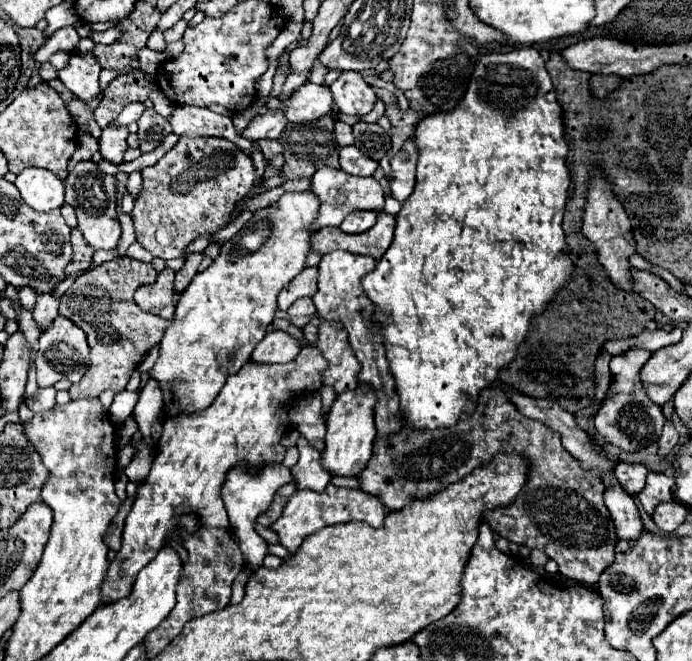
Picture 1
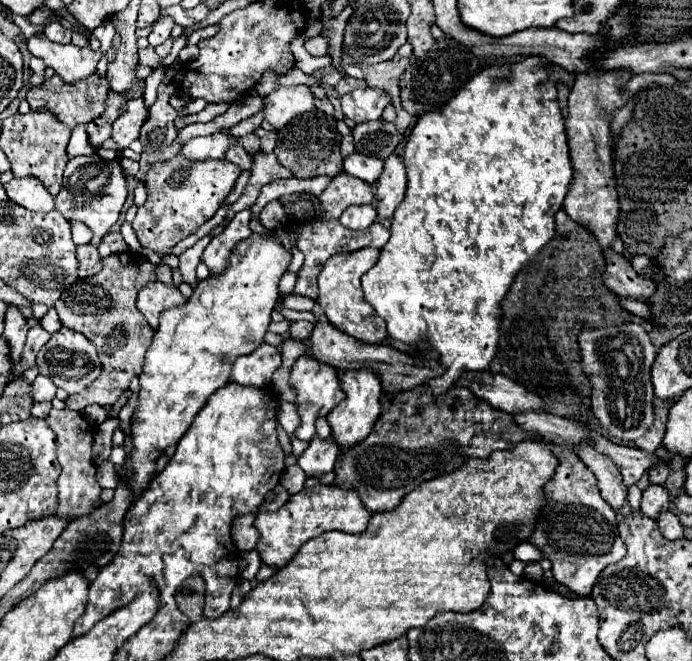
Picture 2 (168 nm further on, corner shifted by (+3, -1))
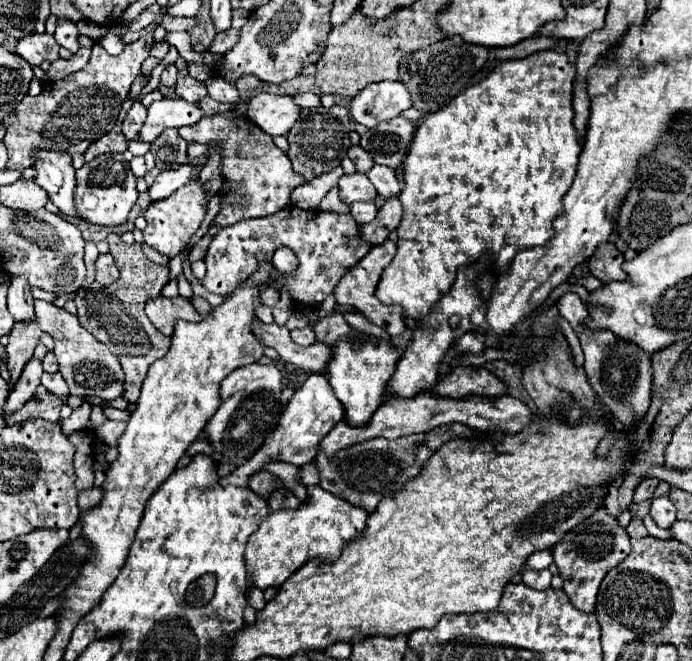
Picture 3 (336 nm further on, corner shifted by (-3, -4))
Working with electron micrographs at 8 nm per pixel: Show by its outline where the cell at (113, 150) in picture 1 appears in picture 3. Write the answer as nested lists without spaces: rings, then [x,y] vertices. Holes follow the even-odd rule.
[[[163,97],[161,101],[151,103],[147,109],[147,121],[143,129],[139,131],[141,141],[155,141],[165,129],[169,127],[183,127],[183,125],[193,125],[203,117],[203,111],[199,103],[187,103],[185,99],[167,99]]]

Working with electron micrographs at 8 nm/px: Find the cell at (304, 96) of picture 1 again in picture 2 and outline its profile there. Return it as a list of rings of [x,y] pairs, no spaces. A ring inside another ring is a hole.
[[[279,86],[267,96],[265,104],[265,120],[279,130],[285,124],[289,124],[295,116],[301,116],[305,112],[317,110],[315,106],[315,94],[311,92],[311,86]]]

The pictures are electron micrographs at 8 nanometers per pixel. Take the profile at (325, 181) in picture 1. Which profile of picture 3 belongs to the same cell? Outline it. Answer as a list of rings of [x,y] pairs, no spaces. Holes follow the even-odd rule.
[[[351,173],[339,179],[339,197],[343,203],[371,201],[377,197],[377,191],[373,189],[373,183],[367,179],[367,175]]]

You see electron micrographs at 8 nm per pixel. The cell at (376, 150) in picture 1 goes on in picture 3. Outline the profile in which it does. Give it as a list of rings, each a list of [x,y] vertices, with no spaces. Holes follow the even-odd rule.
[[[397,117],[361,135],[361,147],[373,157],[377,165],[397,169],[409,151],[413,133],[415,125],[405,117]]]

